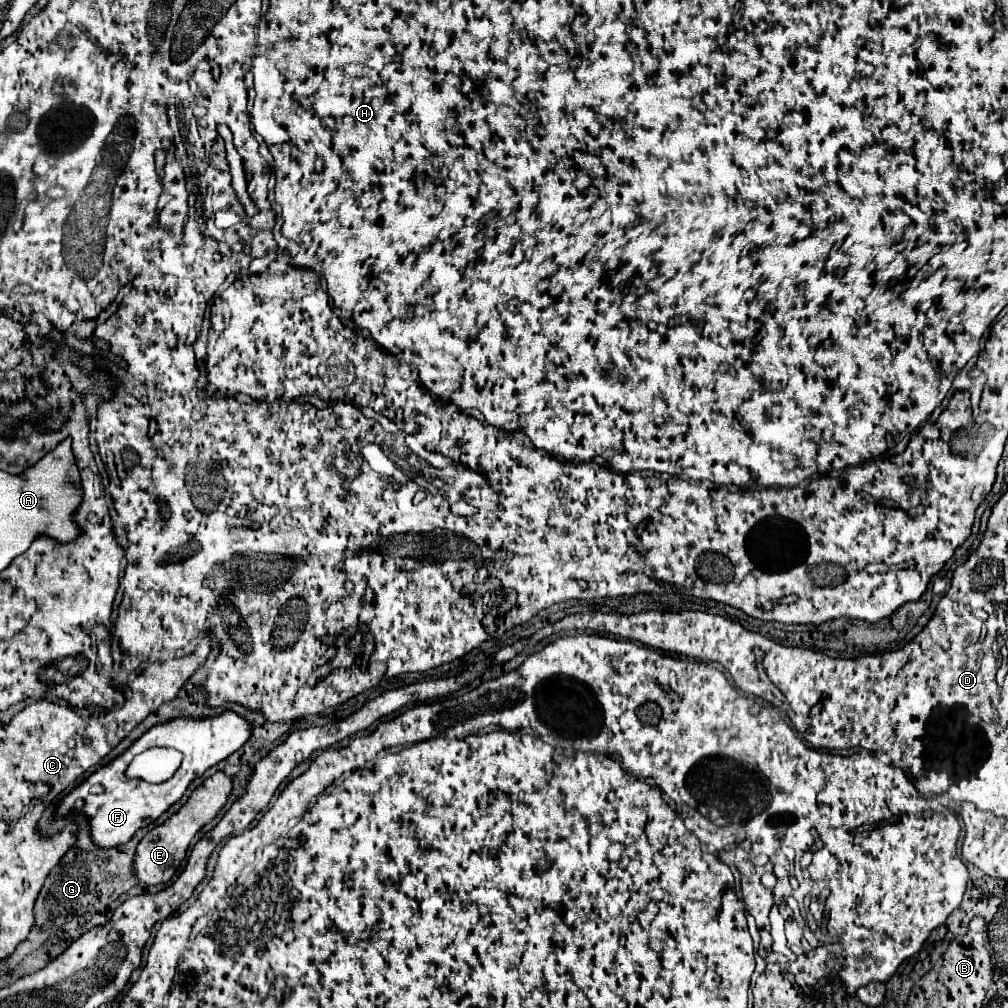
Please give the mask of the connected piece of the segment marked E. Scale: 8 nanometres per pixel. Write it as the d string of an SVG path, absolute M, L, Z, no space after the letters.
M216 771L210 779L206 779L198 789L192 791L188 801L182 805L182 809L176 815L172 815L166 823L154 827L150 833L144 835L144 839L140 841L136 849L136 857L134 857L134 871L140 883L160 885L160 883L168 883L174 877L176 869L186 857L186 849L192 837L218 815L218 811L226 805L232 793L232 787L234 787L234 777L224 771Z

